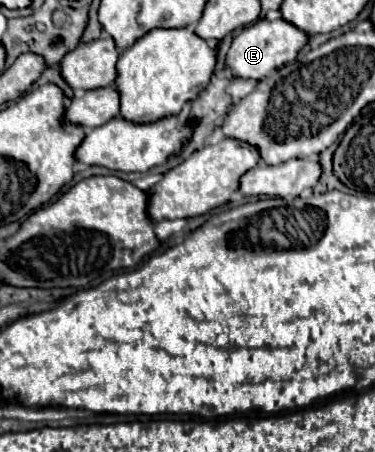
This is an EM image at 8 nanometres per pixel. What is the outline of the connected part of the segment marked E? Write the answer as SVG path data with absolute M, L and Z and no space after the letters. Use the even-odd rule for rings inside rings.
M258 19L254 25L248 25L242 29L234 39L226 53L226 67L230 69L234 79L264 79L274 69L280 69L286 63L292 63L296 59L296 53L308 43L308 35L302 33L292 23L286 23L284 19L276 21L264 21Z

